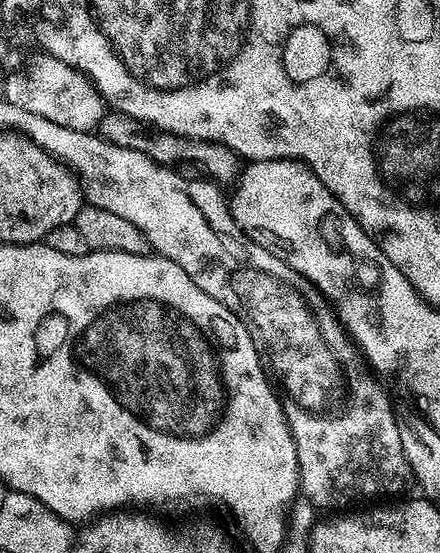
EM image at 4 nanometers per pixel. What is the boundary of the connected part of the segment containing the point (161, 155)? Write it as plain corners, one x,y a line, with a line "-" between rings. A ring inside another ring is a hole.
114,108
104,113
97,127
100,137
106,139
107,142
141,151
150,155
155,162
170,166
178,165
181,162
196,162
204,169
206,175
218,185
226,186
225,184
238,183
241,159
223,143
203,141
200,138
183,138
164,131
153,132
149,138
138,138
137,129
139,129
139,123
135,117

